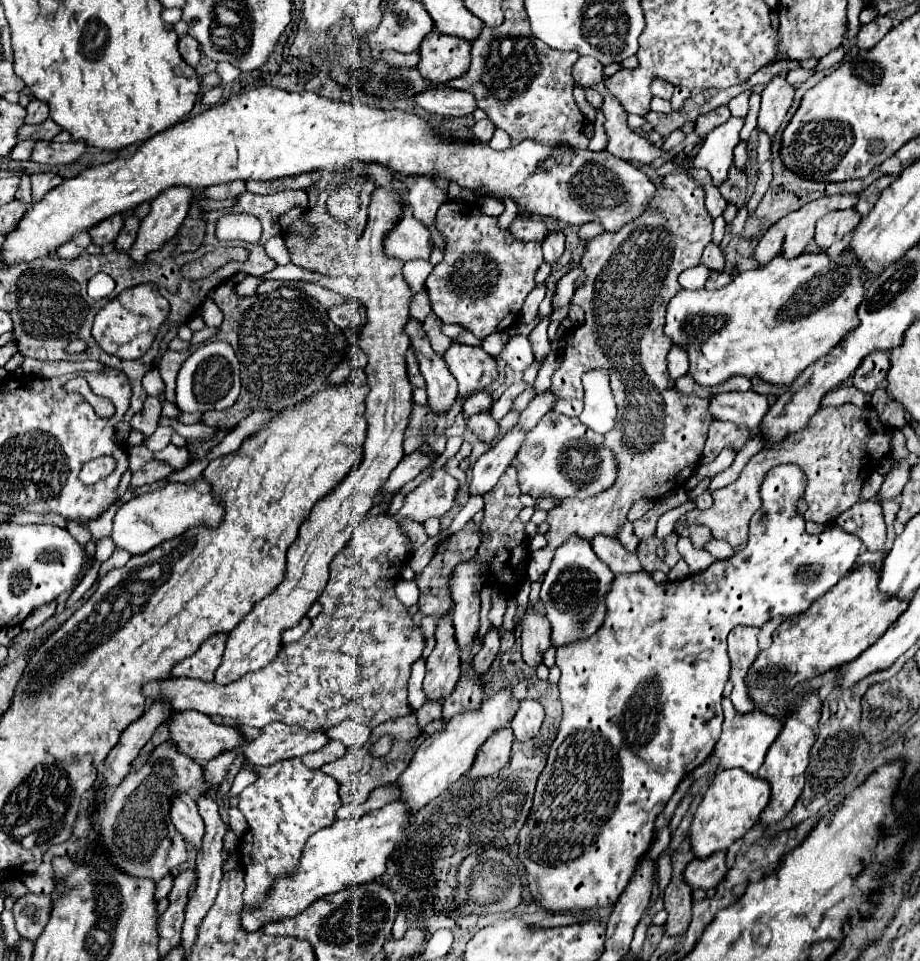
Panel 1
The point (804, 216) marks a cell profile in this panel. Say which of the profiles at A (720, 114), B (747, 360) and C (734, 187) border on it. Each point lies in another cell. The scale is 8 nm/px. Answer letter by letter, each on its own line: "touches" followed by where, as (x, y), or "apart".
A: apart
B: touches (784, 258)
C: apart

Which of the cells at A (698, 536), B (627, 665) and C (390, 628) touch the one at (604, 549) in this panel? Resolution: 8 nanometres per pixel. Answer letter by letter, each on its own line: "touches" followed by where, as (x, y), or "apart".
A: apart
B: touches (628, 573)
C: apart

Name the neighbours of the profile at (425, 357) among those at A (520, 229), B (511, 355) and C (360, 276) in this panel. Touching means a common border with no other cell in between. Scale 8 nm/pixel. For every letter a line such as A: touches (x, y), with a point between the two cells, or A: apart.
A: apart
B: apart
C: touches (406, 333)

